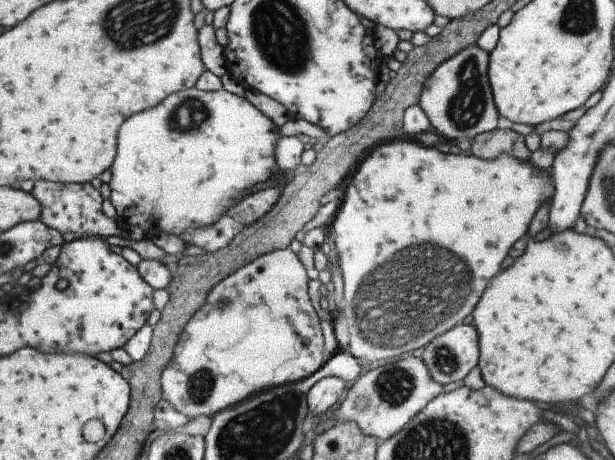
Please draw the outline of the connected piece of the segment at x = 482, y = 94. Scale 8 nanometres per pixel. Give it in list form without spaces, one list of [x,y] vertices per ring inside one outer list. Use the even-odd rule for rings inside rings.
[[[474,44],[447,58],[422,84],[418,105],[425,113],[432,131],[442,139],[473,139],[495,129],[498,114],[486,75],[487,67],[488,54]]]

